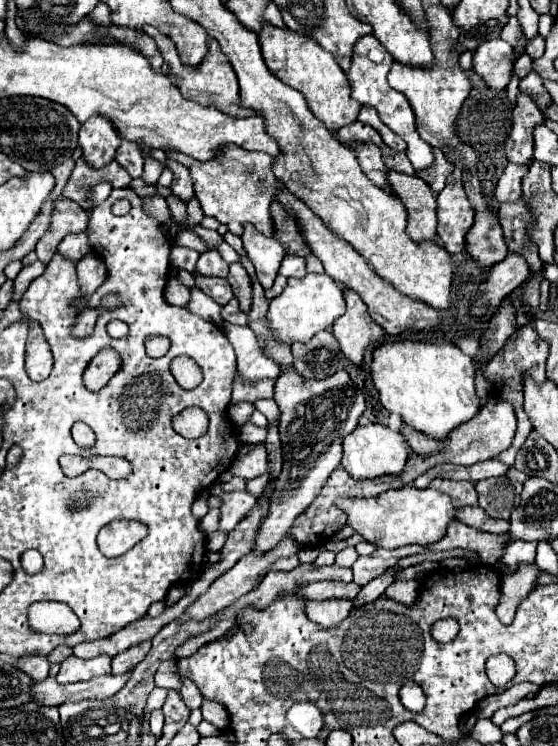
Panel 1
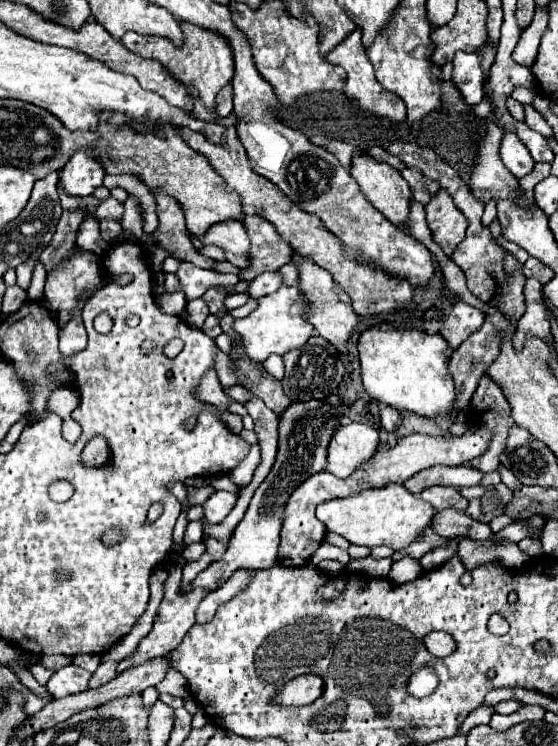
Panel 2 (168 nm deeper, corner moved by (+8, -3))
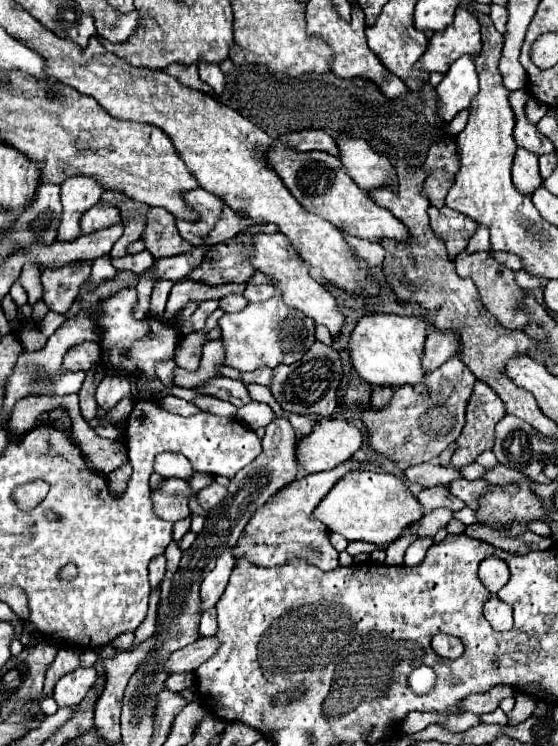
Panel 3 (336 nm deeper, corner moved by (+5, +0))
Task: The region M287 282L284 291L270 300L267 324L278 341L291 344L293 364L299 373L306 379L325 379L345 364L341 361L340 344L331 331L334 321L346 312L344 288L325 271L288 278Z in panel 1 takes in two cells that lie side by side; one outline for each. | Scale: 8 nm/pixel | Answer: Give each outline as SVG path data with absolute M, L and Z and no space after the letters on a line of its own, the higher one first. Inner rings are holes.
M325 271L323 274L307 273L305 277L288 278L287 282L284 291L270 300L267 313L267 324L278 341L306 343L318 331L331 329L334 321L346 312L343 286L337 284Z
M331 329L318 331L306 343L292 343L291 350L294 366L306 379L325 379L345 364L341 361L340 344Z

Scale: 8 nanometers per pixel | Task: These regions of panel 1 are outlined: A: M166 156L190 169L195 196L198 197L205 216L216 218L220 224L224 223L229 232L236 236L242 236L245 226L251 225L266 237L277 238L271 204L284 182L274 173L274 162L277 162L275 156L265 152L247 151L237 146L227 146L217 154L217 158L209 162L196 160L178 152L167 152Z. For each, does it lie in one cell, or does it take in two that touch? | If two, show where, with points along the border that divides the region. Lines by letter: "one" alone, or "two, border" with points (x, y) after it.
A: one

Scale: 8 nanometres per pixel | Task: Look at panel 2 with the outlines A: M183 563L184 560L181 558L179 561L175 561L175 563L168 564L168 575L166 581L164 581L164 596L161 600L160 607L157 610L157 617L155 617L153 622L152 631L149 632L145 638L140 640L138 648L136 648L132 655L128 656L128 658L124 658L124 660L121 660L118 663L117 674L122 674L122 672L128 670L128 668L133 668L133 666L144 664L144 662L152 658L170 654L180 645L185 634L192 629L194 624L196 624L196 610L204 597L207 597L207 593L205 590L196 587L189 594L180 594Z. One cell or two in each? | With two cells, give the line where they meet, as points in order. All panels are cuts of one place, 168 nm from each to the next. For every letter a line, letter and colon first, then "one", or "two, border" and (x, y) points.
A: one

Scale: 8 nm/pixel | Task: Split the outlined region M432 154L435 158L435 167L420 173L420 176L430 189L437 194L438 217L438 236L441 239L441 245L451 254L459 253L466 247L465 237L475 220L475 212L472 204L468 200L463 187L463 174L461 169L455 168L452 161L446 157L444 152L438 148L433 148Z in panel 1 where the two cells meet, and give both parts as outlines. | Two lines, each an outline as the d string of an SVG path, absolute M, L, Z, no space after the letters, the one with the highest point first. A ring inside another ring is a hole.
M433 148L432 154L435 158L435 167L420 173L420 176L435 194L444 189L446 180L449 179L450 173L454 171L455 165L446 157L444 152L438 148Z
M455 168L450 173L444 189L437 194L436 214L438 217L438 236L441 239L441 245L451 254L463 251L463 248L466 247L466 234L472 228L475 220L475 212L463 187L463 174L461 169Z

